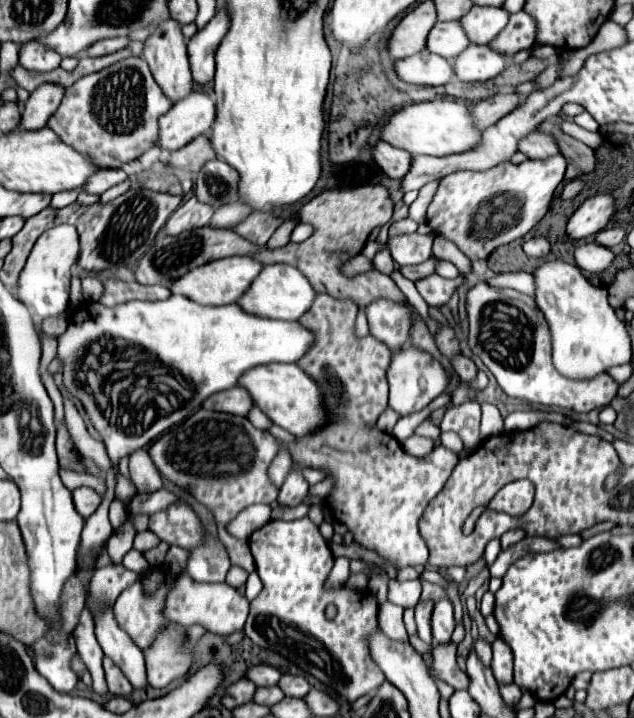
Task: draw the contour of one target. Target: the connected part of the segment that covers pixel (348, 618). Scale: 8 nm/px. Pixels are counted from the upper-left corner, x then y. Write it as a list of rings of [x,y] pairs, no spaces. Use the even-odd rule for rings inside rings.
[[[270,520],[262,528],[252,532],[248,542],[250,542],[254,562],[256,562],[256,572],[264,588],[260,596],[256,596],[250,602],[250,616],[244,626],[246,636],[254,644],[262,648],[270,648],[282,654],[284,658],[292,660],[304,672],[316,676],[320,682],[330,684],[330,688],[336,690],[340,698],[348,702],[354,702],[360,696],[380,688],[380,684],[384,682],[384,676],[380,668],[376,668],[372,658],[368,656],[368,648],[364,644],[364,634],[368,634],[376,626],[376,610],[378,610],[376,598],[368,590],[366,592],[354,592],[348,588],[324,590],[324,580],[332,570],[334,558],[318,526],[312,520],[292,520],[292,522]],[[328,604],[334,604],[338,608],[338,614],[334,620],[326,620],[324,616],[324,608]]]

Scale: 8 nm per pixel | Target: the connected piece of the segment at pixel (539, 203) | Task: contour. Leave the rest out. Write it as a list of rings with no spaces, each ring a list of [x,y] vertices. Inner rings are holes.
[[[562,154],[522,164],[502,162],[486,172],[452,172],[440,180],[428,204],[428,224],[452,240],[470,260],[486,258],[494,248],[522,238],[546,214],[564,172],[566,160]]]

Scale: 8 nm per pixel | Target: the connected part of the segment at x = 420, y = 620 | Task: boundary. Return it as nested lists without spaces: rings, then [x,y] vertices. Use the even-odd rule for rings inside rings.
[[[432,600],[428,602],[418,602],[416,606],[416,626],[418,626],[418,638],[422,642],[432,642],[432,634],[430,634],[430,612],[432,612]]]

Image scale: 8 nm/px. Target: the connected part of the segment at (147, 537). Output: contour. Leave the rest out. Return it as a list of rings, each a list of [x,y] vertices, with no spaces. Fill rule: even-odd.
[[[146,530],[136,534],[133,548],[140,552],[145,552],[146,550],[150,550],[150,548],[157,546],[159,542],[160,539],[153,532]]]

